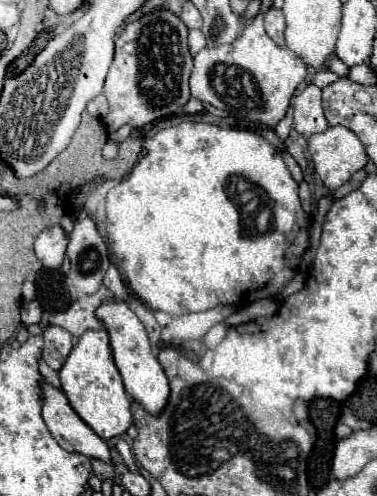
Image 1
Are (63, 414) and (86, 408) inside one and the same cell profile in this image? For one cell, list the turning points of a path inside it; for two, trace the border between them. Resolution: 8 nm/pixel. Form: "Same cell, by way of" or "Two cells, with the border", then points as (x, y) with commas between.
Two cells, with the border (63, 391), (72, 409), (82, 418), (82, 421), (85, 421), (98, 434), (98, 437), (110, 442)

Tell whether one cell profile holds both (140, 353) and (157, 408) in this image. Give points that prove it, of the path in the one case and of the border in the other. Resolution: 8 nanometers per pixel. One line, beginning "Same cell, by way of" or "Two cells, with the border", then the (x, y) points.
Same cell, by way of (143, 380)

